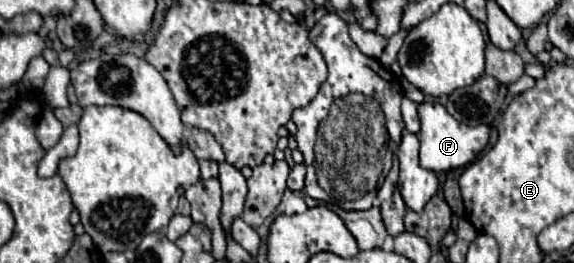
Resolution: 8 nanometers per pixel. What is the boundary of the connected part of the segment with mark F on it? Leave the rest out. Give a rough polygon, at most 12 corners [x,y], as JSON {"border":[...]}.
{"border":[[419,104],[421,166],[471,164],[489,126],[465,126],[441,104]]}

